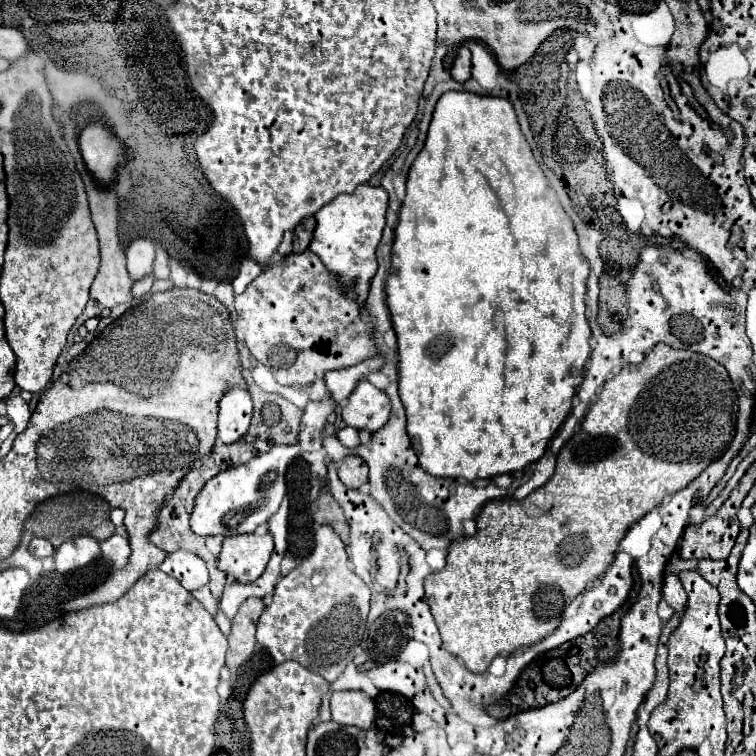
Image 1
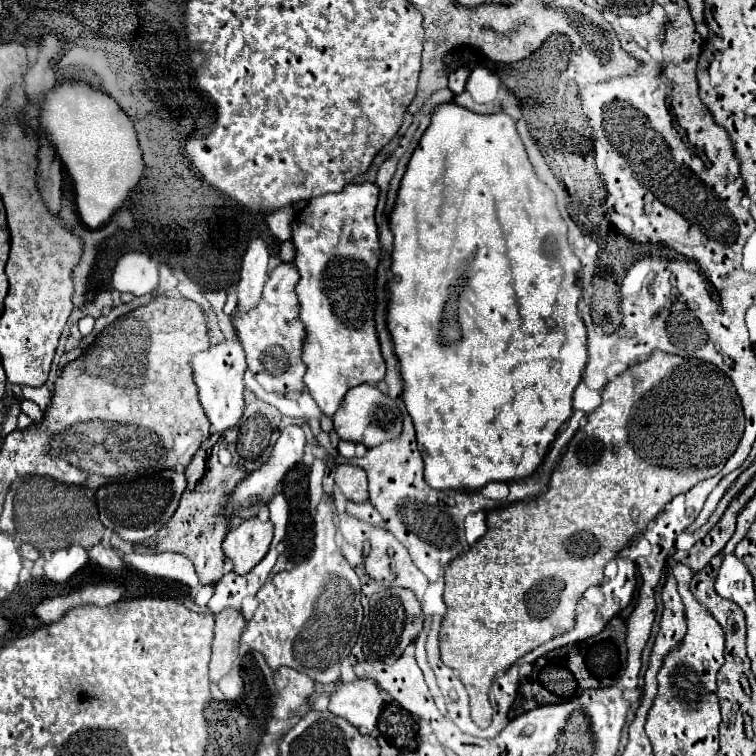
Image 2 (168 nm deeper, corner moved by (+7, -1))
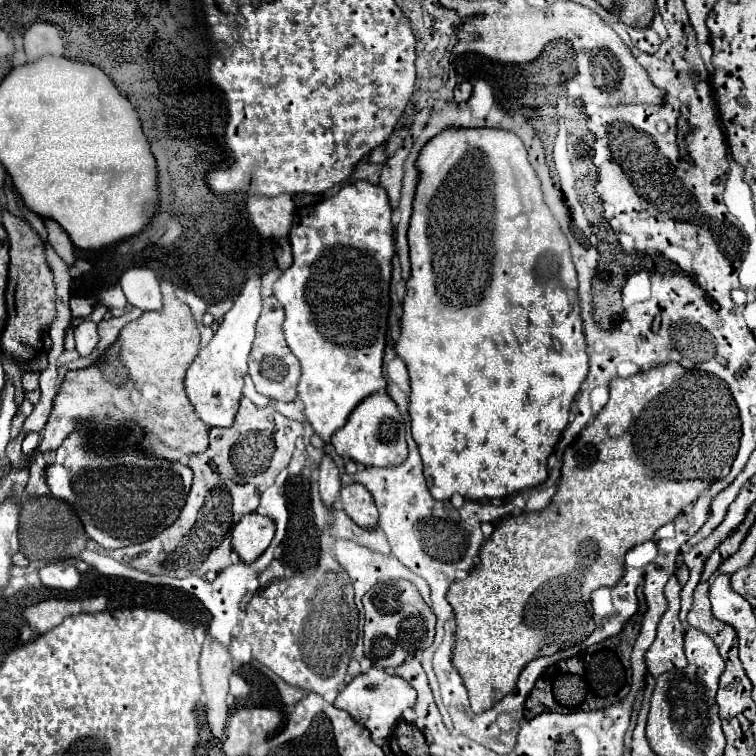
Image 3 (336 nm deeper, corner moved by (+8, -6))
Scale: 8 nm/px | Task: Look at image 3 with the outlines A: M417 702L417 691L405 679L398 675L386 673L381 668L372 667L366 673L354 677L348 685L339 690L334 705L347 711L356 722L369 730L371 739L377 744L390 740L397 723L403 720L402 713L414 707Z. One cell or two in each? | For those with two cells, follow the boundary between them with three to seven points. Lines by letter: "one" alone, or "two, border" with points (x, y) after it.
A: one

